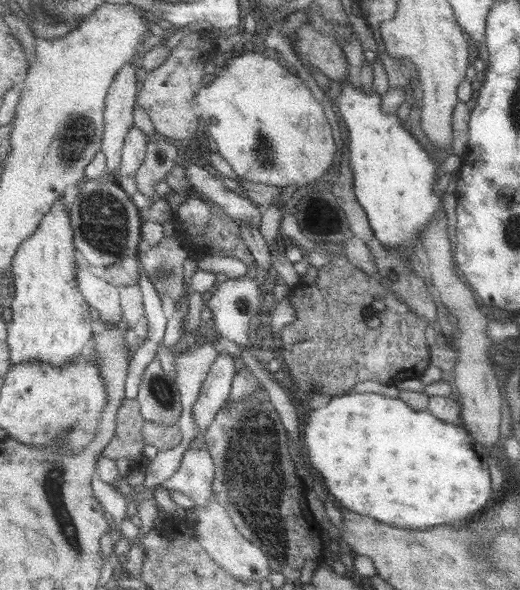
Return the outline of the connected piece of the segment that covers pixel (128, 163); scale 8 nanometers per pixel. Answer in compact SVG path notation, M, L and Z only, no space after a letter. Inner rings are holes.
M133 125L133 130L127 135L123 152L122 174L118 180L124 178L124 176L134 176L136 178L139 169L143 167L143 163L147 158L150 141L151 138L142 128Z

